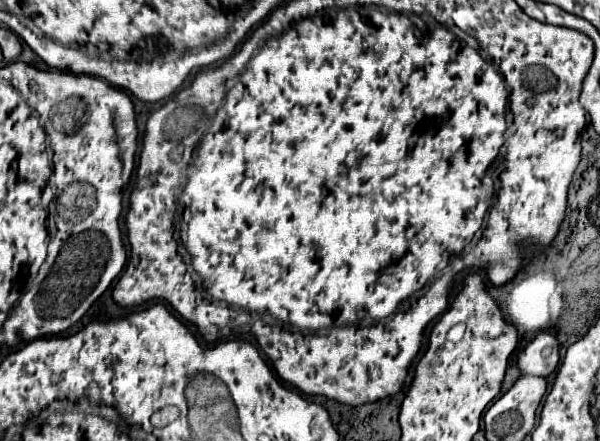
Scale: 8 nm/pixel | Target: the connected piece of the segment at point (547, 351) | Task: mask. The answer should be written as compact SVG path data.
M542 332L518 354L518 368L522 374L546 378L556 370L558 360L558 340L552 334Z

